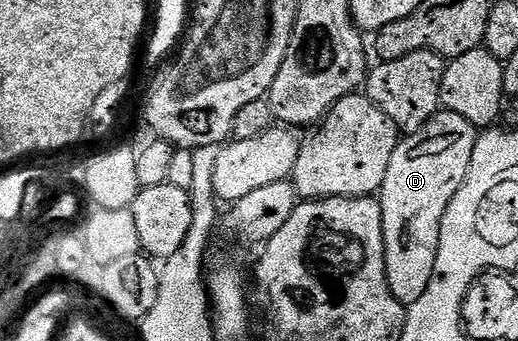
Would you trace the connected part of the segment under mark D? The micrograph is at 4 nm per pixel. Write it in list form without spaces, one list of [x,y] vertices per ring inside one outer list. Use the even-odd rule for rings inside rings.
[[[440,110],[423,128],[399,139],[392,154],[392,162],[388,162],[388,174],[380,189],[384,218],[384,254],[388,286],[401,304],[414,304],[416,298],[420,298],[424,295],[424,290],[428,290],[428,282],[432,282],[432,270],[436,270],[436,254],[440,250],[440,226],[444,210],[448,210],[448,202],[452,202],[456,190],[460,190],[460,186],[464,186],[464,178],[468,178],[468,166],[472,166],[472,150],[479,135],[479,129],[460,118],[460,114]]]

